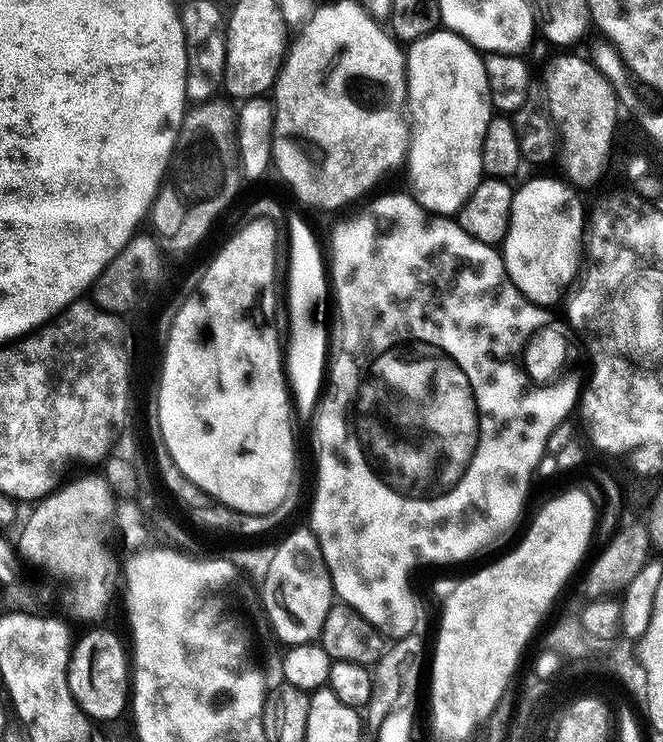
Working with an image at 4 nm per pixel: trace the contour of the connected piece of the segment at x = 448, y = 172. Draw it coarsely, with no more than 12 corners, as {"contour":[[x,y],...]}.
{"contour":[[411,41],[410,192],[452,218],[484,176],[484,56]]}

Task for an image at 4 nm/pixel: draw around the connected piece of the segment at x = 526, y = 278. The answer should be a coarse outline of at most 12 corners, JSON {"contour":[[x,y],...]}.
{"contour":[[567,179],[512,194],[504,265],[556,306],[582,263],[586,204]]}

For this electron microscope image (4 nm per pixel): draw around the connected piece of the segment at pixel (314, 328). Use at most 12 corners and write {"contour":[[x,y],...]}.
{"contour":[[288,220],[285,377],[297,415],[323,393],[330,330],[326,262]]}

